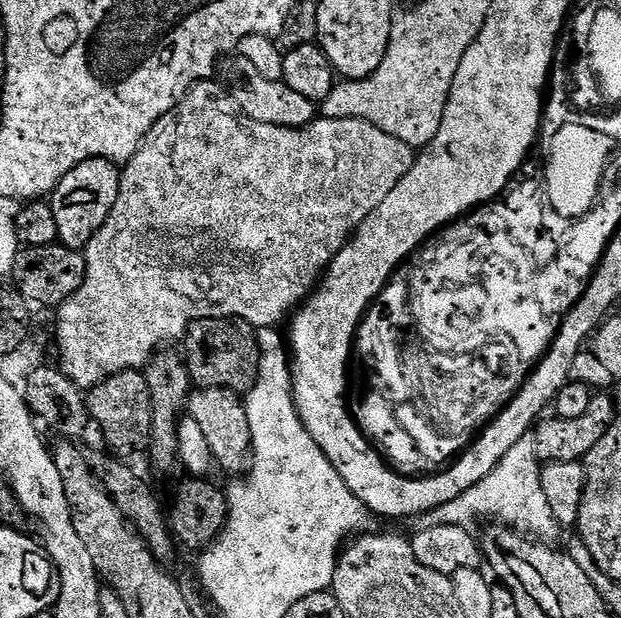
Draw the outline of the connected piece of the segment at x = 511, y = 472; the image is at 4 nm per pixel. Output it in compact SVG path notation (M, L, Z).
M527 434L504 455L503 461L499 461L495 469L491 469L491 473L487 473L487 477L483 477L483 481L479 481L479 485L471 485L471 489L455 497L455 501L447 501L447 505L439 505L433 511L420 516L416 520L416 530L435 529L439 525L473 529L476 528L476 523L492 521L538 541L553 541L557 531L559 532L559 525L555 521L555 513L551 513L551 504L543 494L542 466L541 459L535 453L532 434Z

